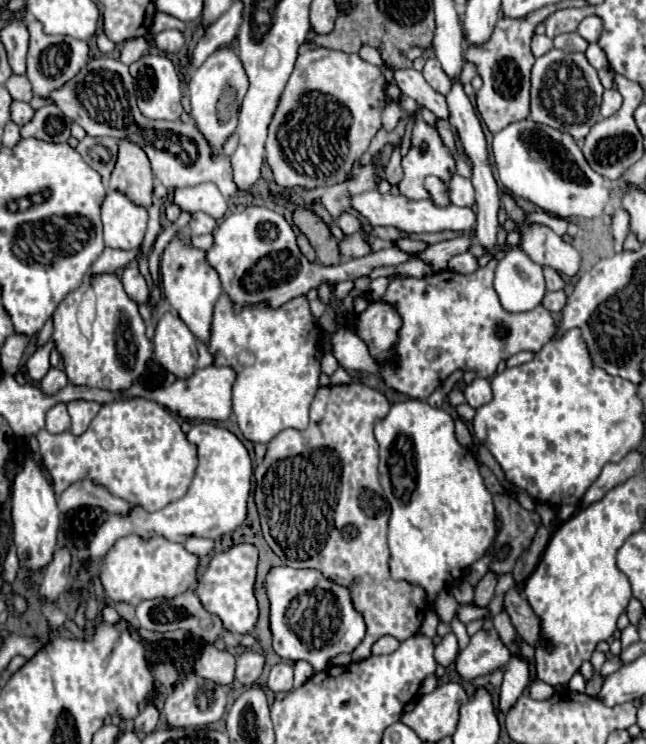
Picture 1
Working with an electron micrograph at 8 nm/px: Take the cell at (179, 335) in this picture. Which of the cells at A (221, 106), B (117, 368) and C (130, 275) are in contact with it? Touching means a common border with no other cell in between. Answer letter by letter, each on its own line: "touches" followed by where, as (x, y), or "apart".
A: apart
B: touches (152, 348)
C: apart

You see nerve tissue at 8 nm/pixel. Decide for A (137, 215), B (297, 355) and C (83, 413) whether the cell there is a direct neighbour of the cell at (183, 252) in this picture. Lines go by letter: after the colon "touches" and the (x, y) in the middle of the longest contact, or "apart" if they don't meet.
A: apart
B: touches (212, 318)
C: apart

